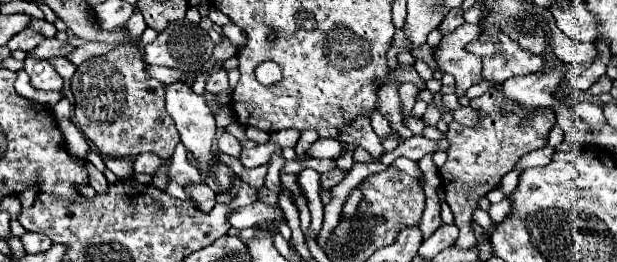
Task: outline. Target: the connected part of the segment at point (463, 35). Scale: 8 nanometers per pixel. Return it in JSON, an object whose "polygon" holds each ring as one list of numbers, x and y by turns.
{"polygon":[[464,23,456,31,442,37,438,49,434,51,434,61,446,73,454,75,458,97,462,97,468,87,482,81,482,77,480,77,482,61,478,61,478,57,474,57,472,53,466,53,466,49,464,49,474,37,478,37,480,31,482,31,482,23,476,23,476,25]]}

